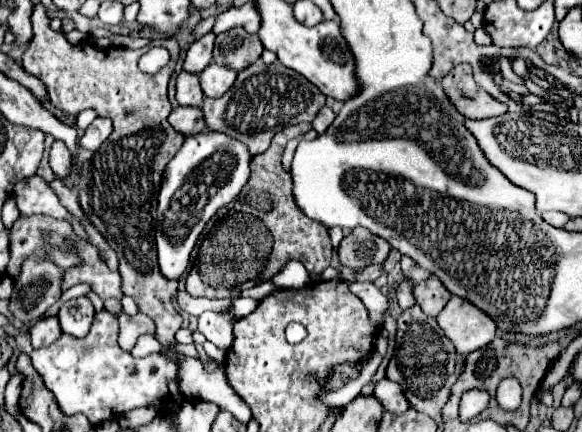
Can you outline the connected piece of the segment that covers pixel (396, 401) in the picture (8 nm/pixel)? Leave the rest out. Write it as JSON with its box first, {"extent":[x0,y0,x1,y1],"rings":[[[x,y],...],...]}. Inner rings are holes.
{"extent":[373,378,409,414],"rings":[[[383,378],[381,382],[377,382],[373,394],[383,404],[383,408],[393,412],[393,414],[401,414],[403,410],[409,408],[409,402],[407,402],[407,398],[403,394],[403,388],[393,380]]]}

